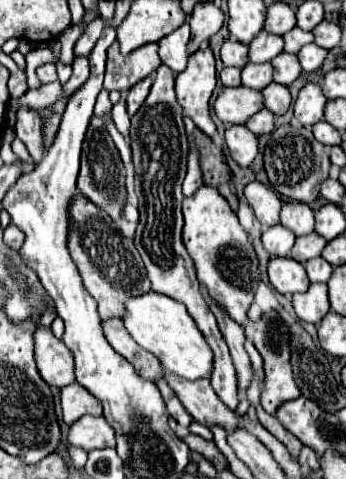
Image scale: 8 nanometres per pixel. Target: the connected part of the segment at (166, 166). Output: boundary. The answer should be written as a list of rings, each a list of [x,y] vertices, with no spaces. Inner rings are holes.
[[[161,64],[155,70],[155,82],[151,86],[151,92],[145,100],[145,104],[131,116],[131,152],[133,160],[137,164],[137,176],[135,176],[135,192],[139,196],[139,212],[141,220],[137,226],[135,236],[135,248],[139,250],[147,276],[151,280],[151,288],[159,294],[165,294],[181,304],[185,304],[189,316],[195,320],[197,328],[203,332],[205,340],[209,342],[215,364],[211,372],[211,386],[215,388],[217,396],[223,400],[225,406],[231,410],[239,404],[239,388],[237,388],[237,372],[233,366],[233,360],[229,356],[229,348],[217,328],[213,312],[209,312],[209,304],[205,302],[197,276],[195,276],[195,264],[183,246],[183,214],[181,214],[181,182],[185,178],[187,170],[187,134],[181,118],[181,106],[175,98],[175,72],[169,72],[165,64]],[[147,162],[147,166],[139,164]]]

